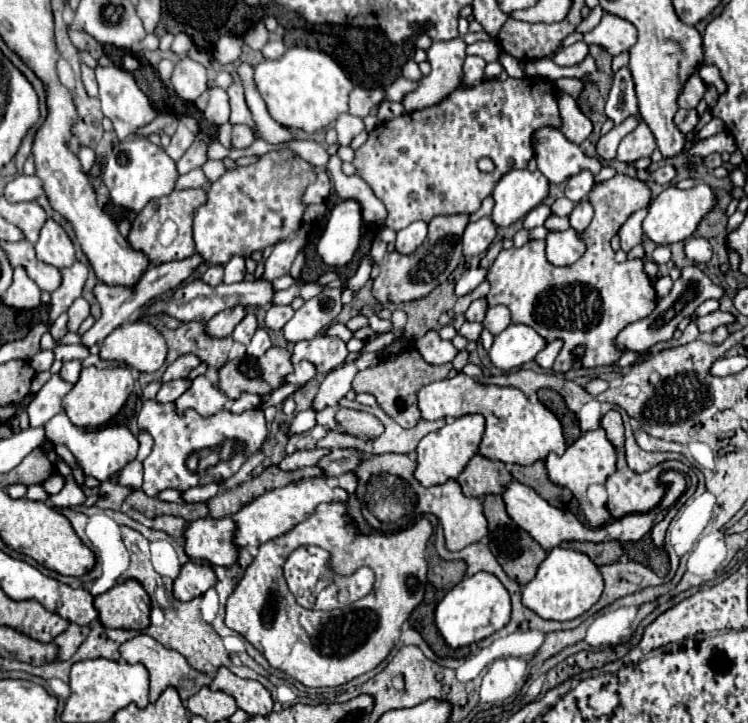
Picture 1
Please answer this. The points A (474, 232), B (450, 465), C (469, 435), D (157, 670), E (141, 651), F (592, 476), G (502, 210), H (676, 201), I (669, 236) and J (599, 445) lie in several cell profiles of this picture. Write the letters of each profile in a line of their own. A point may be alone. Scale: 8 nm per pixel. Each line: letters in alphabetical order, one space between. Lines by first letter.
A
B C
D E
F J
G
H I

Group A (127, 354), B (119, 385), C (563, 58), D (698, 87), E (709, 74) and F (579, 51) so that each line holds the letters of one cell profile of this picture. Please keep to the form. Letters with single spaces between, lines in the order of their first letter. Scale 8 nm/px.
A
B
C F
D
E

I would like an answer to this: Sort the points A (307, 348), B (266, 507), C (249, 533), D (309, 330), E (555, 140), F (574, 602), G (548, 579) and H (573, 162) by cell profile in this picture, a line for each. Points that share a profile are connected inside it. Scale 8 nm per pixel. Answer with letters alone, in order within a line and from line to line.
A
B C
D
E H
F G

